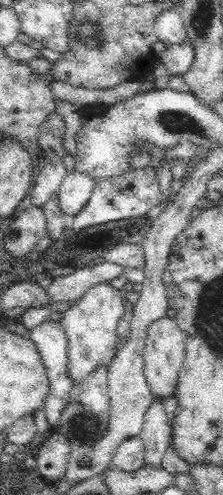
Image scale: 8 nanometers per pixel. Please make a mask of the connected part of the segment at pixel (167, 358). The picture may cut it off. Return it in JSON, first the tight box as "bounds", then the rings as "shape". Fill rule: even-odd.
{"bounds":[143,317,185,397],"shape":[[[160,317],[148,327],[143,361],[143,372],[155,397],[174,397],[179,369],[185,361],[185,340],[181,329],[170,317]]]}

